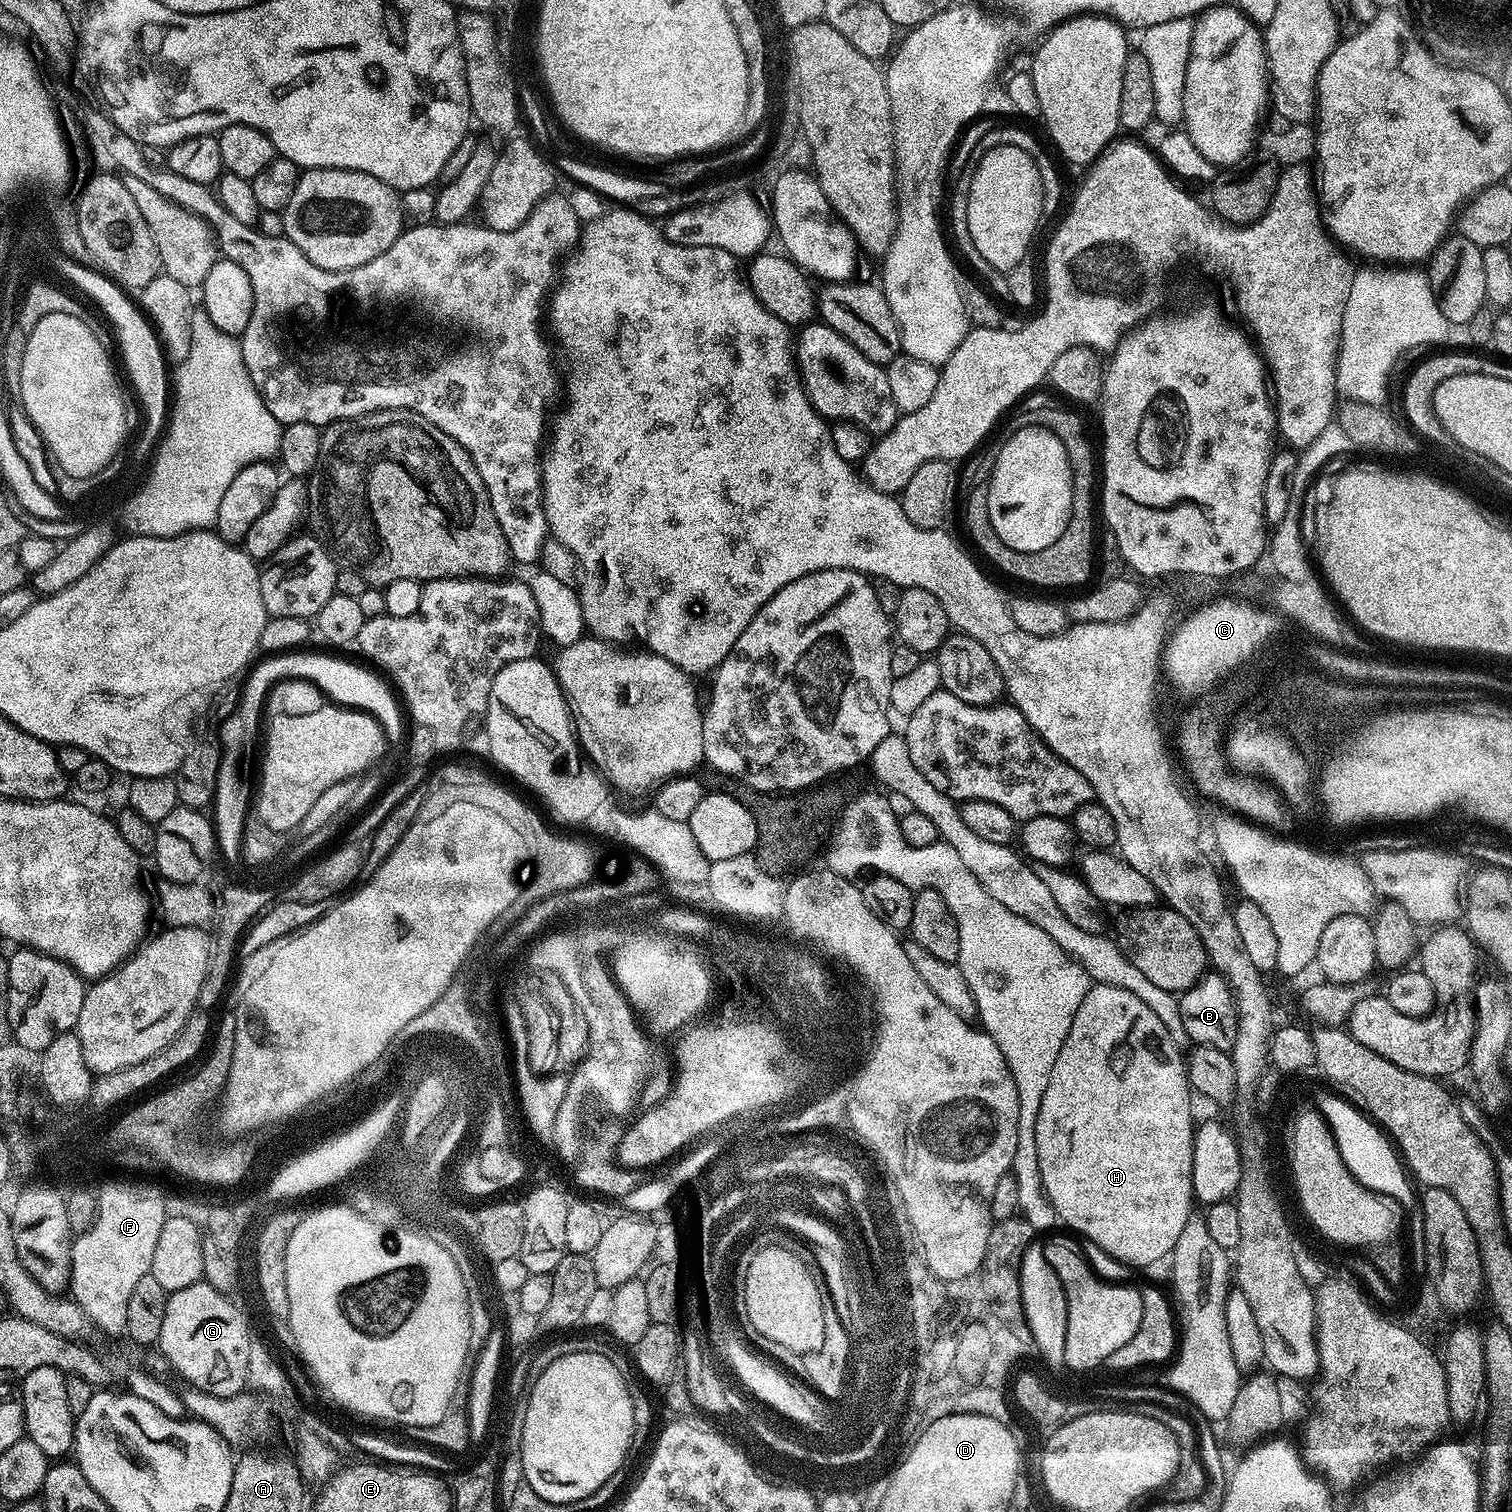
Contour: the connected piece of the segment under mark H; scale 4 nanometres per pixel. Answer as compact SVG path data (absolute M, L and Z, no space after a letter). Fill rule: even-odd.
M1093 983L1088 989L1086 998L1082 998L1082 1006L1074 1014L1070 1022L1070 1034L1066 1034L1066 1042L1062 1042L1062 1050L1054 1061L1054 1070L1050 1074L1050 1086L1046 1086L1046 1095L1042 1097L1042 1106L1038 1110L1038 1122L1034 1126L1034 1139L1038 1141L1038 1170L1042 1170L1042 1186L1044 1193L1056 1208L1057 1217L1064 1220L1076 1232L1081 1232L1092 1244L1097 1244L1108 1256L1121 1260L1124 1264L1133 1264L1136 1268L1144 1268L1147 1264L1156 1264L1160 1259L1171 1257L1174 1246L1178 1242L1178 1234L1182 1234L1182 1226L1186 1226L1188 1217L1193 1215L1194 1197L1192 1194L1192 1138L1194 1135L1194 1119L1192 1120L1192 1099L1194 1093L1188 1083L1186 1060L1181 1049L1174 1046L1170 1034L1166 1034L1166 1026L1130 990L1119 988L1113 984Z

